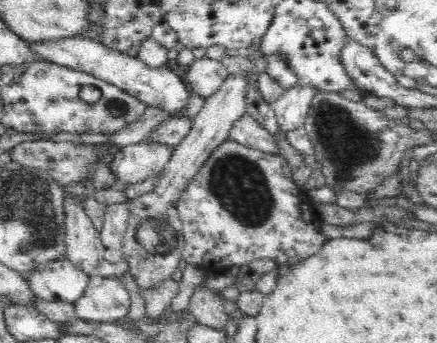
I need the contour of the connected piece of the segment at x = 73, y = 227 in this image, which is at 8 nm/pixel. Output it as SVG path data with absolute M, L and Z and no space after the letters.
M89 170L85 177L80 177L77 181L72 181L70 184L63 185L63 209L65 210L65 227L66 227L66 245L68 245L68 254L72 261L78 263L82 269L88 271L90 276L114 274L118 270L118 266L113 266L105 258L105 248L101 241L101 233L95 229L93 222L84 202L93 196L96 188L96 173Z

